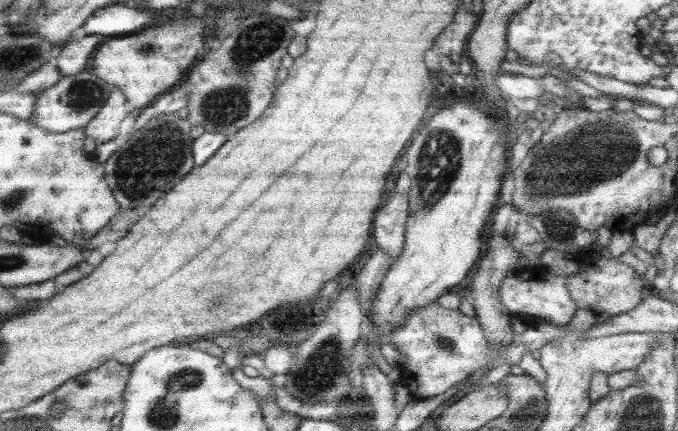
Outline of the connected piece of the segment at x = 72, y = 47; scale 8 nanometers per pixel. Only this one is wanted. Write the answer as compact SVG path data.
M86 34L61 46L59 55L53 61L60 77L73 75L84 69L91 52L105 40L101 35Z

